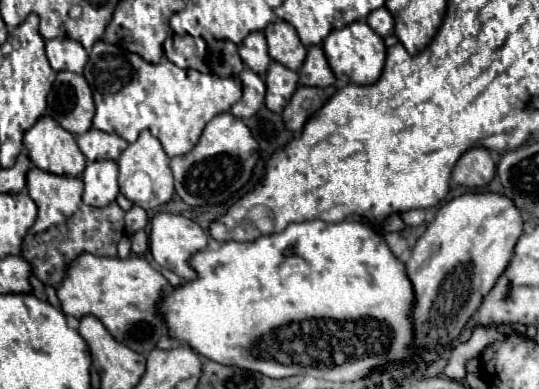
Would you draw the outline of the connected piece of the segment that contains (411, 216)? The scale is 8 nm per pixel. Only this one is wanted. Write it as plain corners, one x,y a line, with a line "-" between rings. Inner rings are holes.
408,210
408,212
400,212
400,218
404,220
404,224
408,226
418,226
424,222
426,212
424,210

